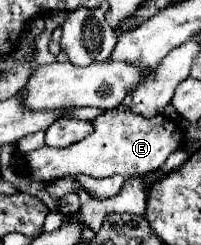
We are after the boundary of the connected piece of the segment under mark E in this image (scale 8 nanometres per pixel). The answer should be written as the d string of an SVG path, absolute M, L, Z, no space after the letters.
M122 108L106 110L104 114L100 114L98 118L92 120L92 132L88 134L88 138L84 138L84 140L80 140L80 142L76 142L72 146L66 146L62 150L42 146L42 148L38 148L34 152L22 154L20 156L24 160L22 174L26 174L30 180L36 180L36 182L48 182L48 180L58 180L58 178L66 178L66 180L72 178L74 180L78 174L84 174L84 176L90 176L90 178L108 178L108 176L114 176L114 174L120 174L124 178L134 178L134 176L142 176L142 174L158 170L166 162L170 152L180 148L180 136L184 138L184 134L180 132L178 122L172 122L166 116L160 116L160 114L152 116L152 118L136 116L128 108L126 110L122 110Z

